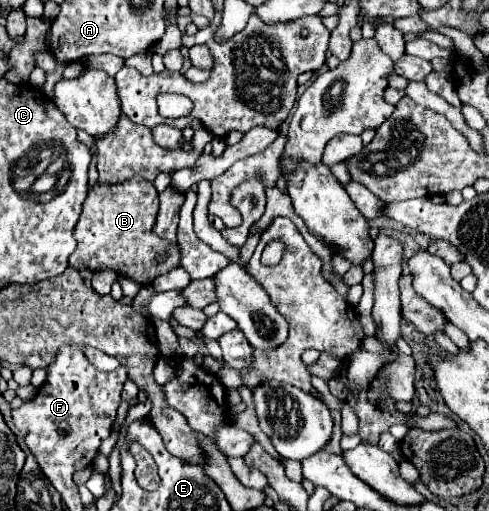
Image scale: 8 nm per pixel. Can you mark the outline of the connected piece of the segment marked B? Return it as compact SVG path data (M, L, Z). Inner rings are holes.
M130 179L120 185L92 185L88 189L80 221L74 229L78 247L68 257L70 267L90 271L114 269L118 275L130 277L140 285L150 285L158 275L180 267L178 245L172 247L172 243L156 237L152 231L158 215L158 203L158 191L154 183L148 183L146 179ZM160 251L168 251L168 257L162 265L156 263L156 255Z

